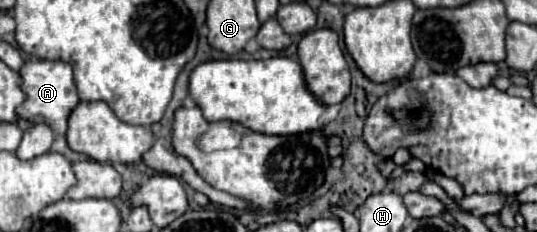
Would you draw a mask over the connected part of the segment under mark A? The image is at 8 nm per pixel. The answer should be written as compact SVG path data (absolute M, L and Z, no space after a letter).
M29 59L19 69L19 75L21 75L21 89L25 93L25 101L17 107L17 115L31 123L45 123L45 125L53 127L55 133L65 133L67 115L79 103L71 65L65 61Z

